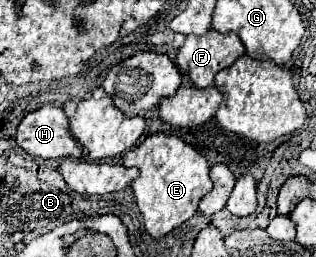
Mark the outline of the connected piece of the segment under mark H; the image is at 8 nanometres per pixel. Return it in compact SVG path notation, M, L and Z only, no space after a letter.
M44 105L28 113L18 125L16 141L26 153L42 159L80 157L84 149L74 139L64 109L54 105Z

